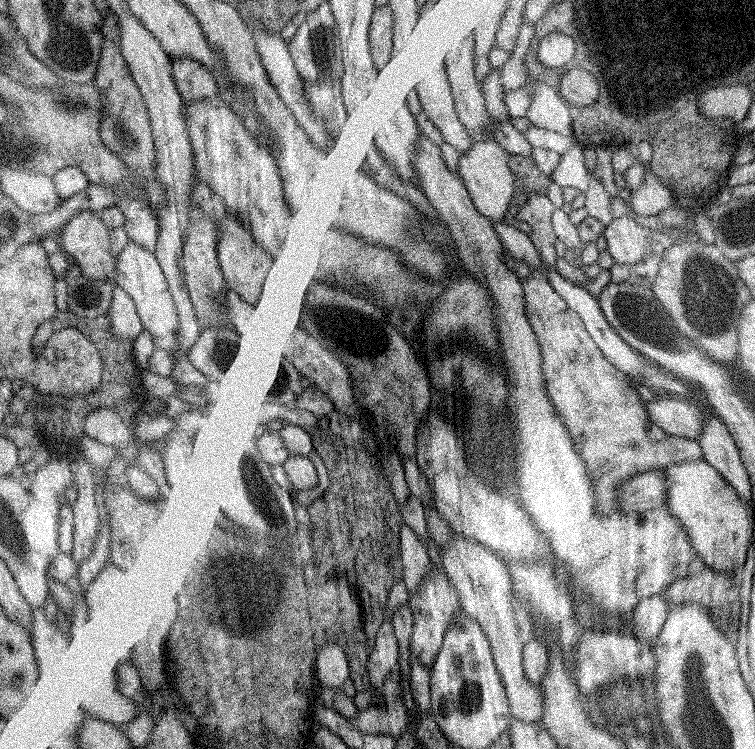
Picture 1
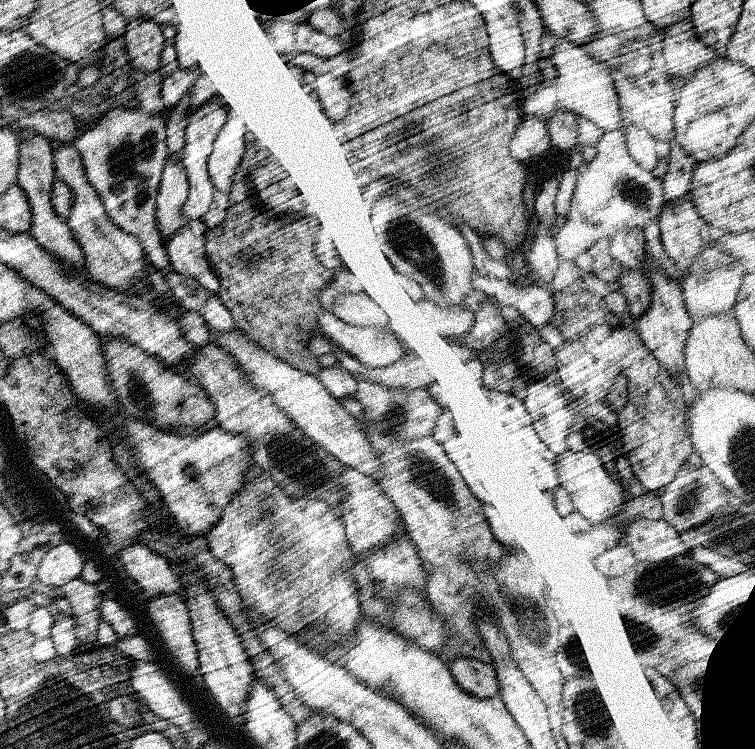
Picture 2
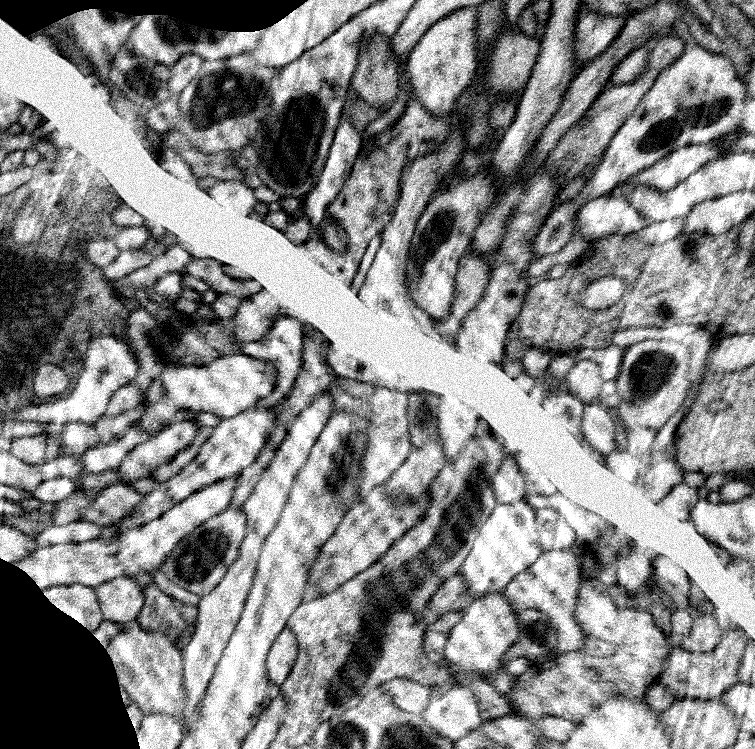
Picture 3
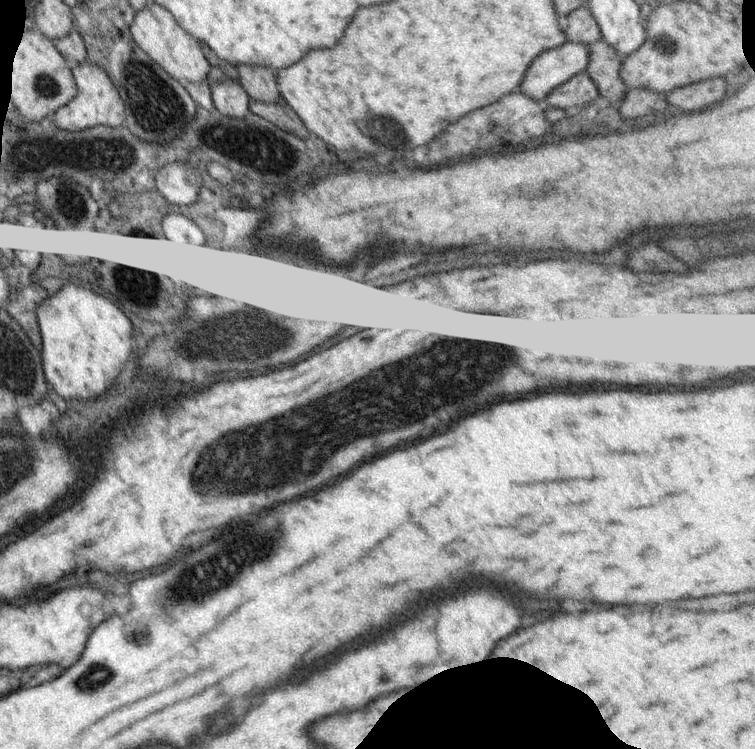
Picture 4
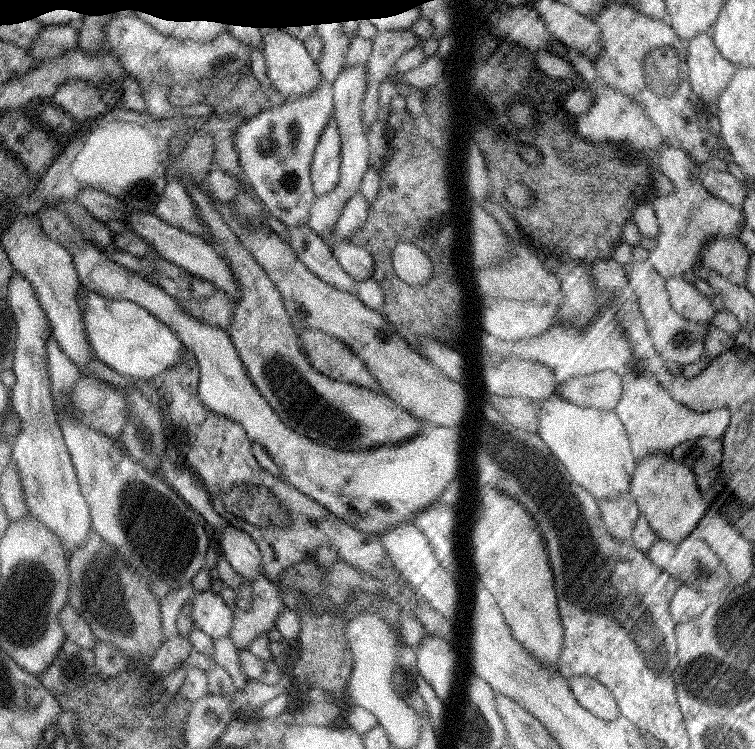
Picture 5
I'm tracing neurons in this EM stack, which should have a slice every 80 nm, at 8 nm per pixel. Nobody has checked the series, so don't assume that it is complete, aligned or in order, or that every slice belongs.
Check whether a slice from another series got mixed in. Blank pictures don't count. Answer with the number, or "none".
4

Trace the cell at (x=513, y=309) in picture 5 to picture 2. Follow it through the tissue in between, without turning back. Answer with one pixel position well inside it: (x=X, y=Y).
(x=436, y=322)

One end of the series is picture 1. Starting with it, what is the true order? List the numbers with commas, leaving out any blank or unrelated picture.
1, 2, 3, 5

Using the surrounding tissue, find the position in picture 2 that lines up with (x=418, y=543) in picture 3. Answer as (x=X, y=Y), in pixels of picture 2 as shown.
(x=430, y=522)

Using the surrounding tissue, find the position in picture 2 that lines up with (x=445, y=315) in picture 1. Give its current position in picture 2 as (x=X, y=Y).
(x=218, y=479)

